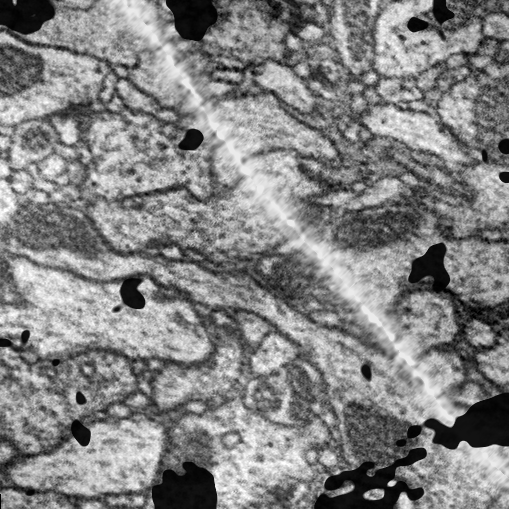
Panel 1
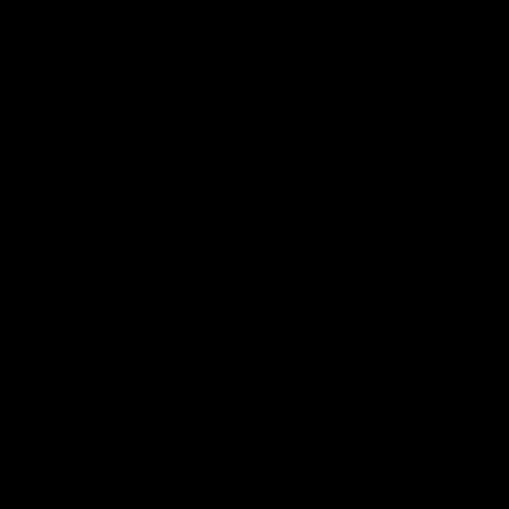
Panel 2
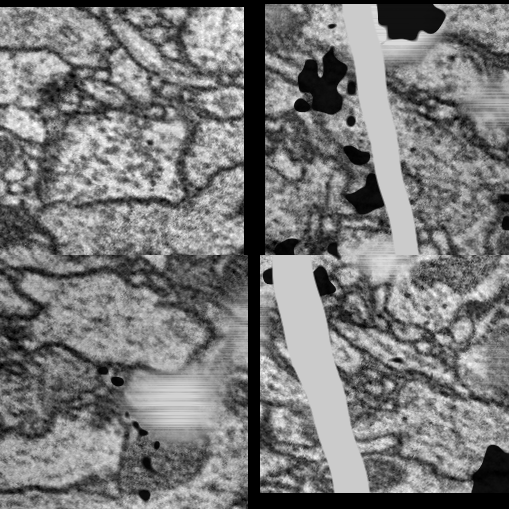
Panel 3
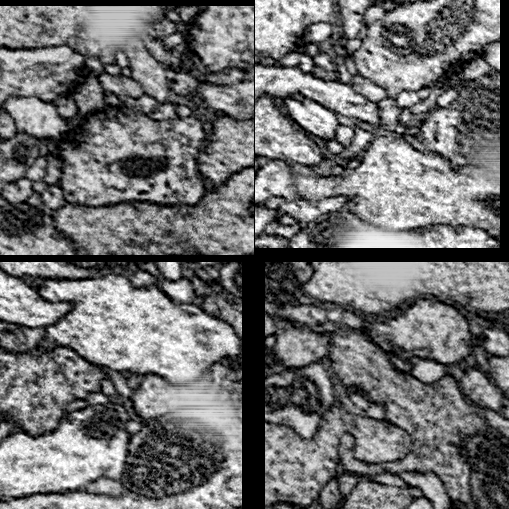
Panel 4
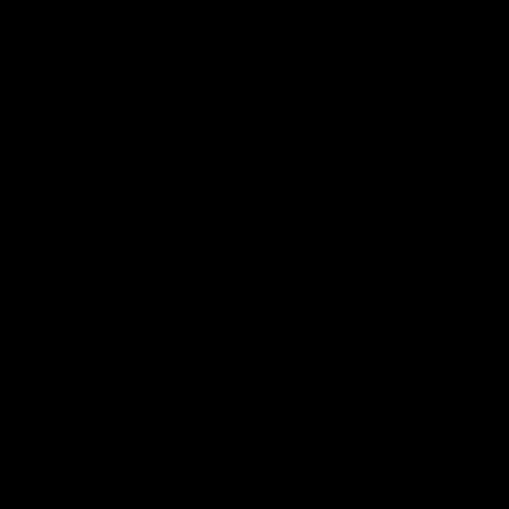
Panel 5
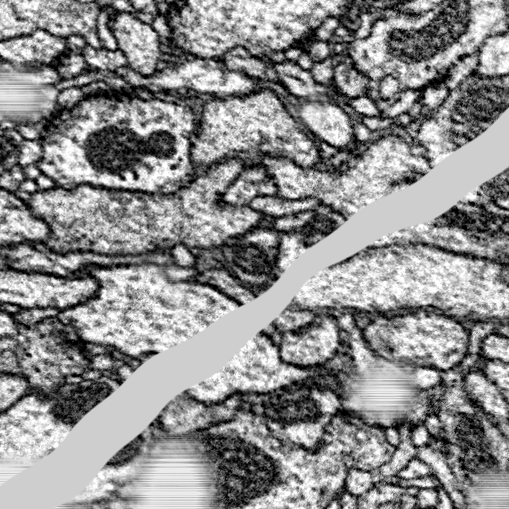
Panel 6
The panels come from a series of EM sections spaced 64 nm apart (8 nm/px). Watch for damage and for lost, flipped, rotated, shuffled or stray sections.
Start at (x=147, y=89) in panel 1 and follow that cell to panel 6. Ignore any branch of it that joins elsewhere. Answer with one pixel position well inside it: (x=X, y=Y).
(x=140, y=43)

